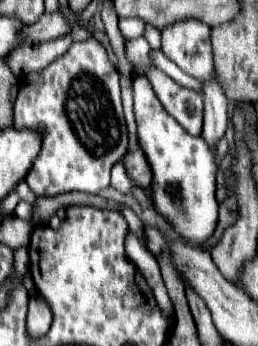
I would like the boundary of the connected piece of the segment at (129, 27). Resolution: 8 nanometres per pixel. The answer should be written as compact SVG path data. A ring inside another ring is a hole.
M119 19L119 31L123 37L141 37L145 31L145 23L141 19Z

